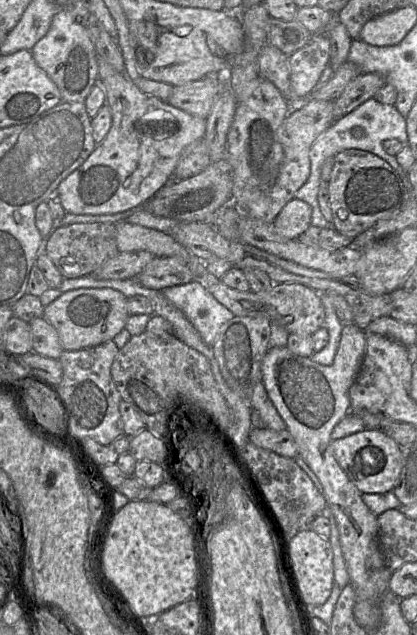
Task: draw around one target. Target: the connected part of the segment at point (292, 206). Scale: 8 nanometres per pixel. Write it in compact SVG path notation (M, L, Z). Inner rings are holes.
M290 200L274 221L275 230L286 239L298 239L311 225L312 209L302 200Z

